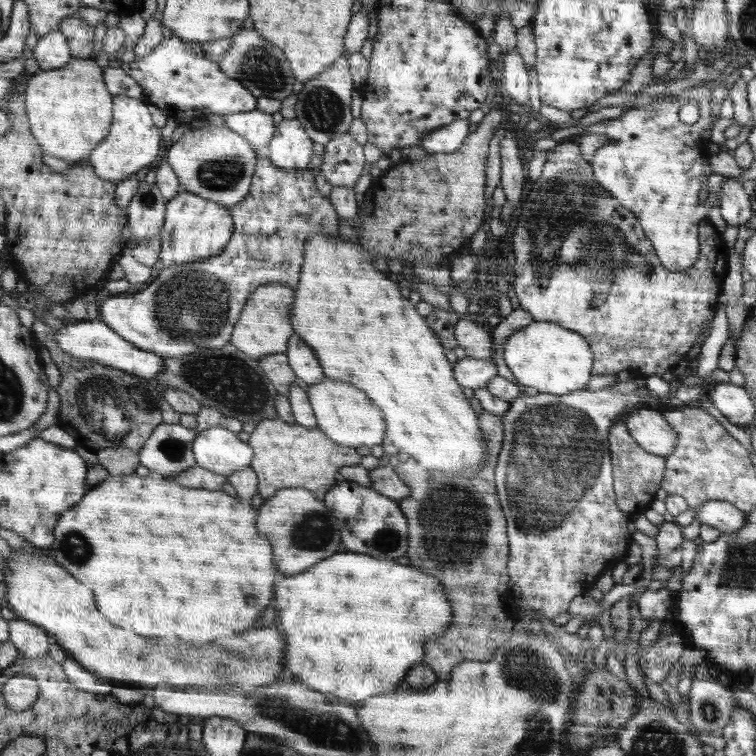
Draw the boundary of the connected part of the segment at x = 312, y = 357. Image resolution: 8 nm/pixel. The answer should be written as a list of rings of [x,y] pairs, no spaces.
[[[296,333],[289,339],[289,348],[285,356],[297,378],[309,385],[318,384],[327,377],[316,352]]]

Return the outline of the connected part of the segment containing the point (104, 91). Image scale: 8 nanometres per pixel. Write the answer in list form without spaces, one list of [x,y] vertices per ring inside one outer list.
[[[94,58],[74,59],[64,68],[42,71],[32,77],[26,95],[26,110],[30,116],[32,132],[44,148],[45,154],[62,158],[70,165],[89,162],[98,145],[111,133],[114,122],[115,96],[108,88],[105,68],[100,67]]]

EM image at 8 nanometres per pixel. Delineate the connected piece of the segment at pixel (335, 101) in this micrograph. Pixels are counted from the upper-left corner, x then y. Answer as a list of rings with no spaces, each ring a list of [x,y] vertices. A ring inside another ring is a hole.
[[[342,57],[338,60],[338,64],[334,64],[334,68],[330,68],[317,78],[304,83],[304,88],[297,94],[294,106],[295,118],[300,124],[303,124],[302,128],[306,128],[306,132],[314,142],[325,145],[334,136],[338,136],[342,132],[349,132],[349,126],[353,121],[350,113],[350,94],[354,88],[348,57]]]

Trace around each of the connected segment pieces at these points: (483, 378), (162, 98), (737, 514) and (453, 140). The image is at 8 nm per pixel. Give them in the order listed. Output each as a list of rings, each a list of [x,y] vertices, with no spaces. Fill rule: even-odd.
[[[462,358],[454,366],[455,377],[462,387],[485,388],[492,378],[498,376],[497,365],[493,360]]]
[[[174,34],[164,38],[150,56],[137,57],[122,66],[144,87],[148,101],[161,108],[167,118],[176,118],[178,123],[208,114],[250,112],[257,107],[258,98],[245,85],[226,76],[220,70],[219,62],[206,58],[202,43],[187,41]]]
[[[712,500],[695,510],[694,518],[701,524],[708,524],[721,533],[739,531],[746,523],[746,513],[723,500]]]
[[[454,120],[448,127],[436,128],[428,136],[422,138],[420,147],[428,153],[451,153],[462,146],[469,135],[470,121]]]

